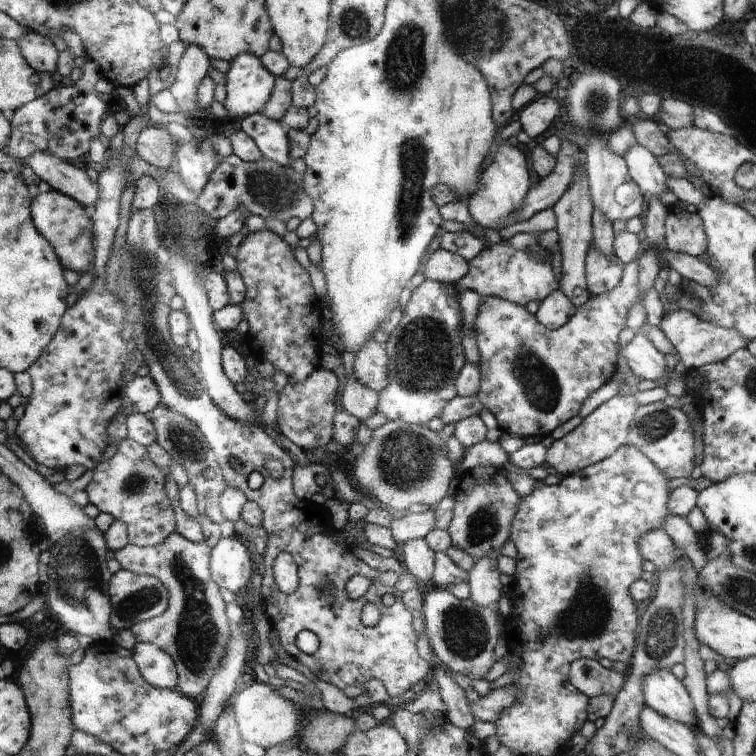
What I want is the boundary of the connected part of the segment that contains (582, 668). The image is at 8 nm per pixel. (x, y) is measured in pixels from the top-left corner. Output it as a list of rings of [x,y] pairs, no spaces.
[[[583,656],[571,664],[569,676],[571,684],[590,699],[601,695],[616,697],[628,674],[625,677],[624,673],[603,668],[598,660]]]

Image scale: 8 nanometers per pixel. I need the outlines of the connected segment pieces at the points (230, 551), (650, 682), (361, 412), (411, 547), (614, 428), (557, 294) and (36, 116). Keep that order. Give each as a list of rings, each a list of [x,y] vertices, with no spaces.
[[[236,534],[222,537],[211,550],[211,577],[220,589],[234,594],[250,582],[252,562],[244,544]]]
[[[667,669],[653,671],[651,674],[648,674],[643,685],[645,706],[662,717],[667,717],[673,722],[681,723],[686,727],[694,729],[697,722],[697,714],[695,712],[694,702],[690,700],[691,696],[686,690],[687,688],[683,685],[683,682],[678,681],[672,675],[671,671]]]
[[[346,376],[346,388],[339,399],[339,405],[361,423],[371,418],[378,409],[379,396],[374,390],[363,386],[354,376]]]
[[[425,538],[415,539],[402,546],[399,556],[404,570],[411,579],[416,578],[422,587],[431,587],[435,570],[435,553],[430,549]]]
[[[617,395],[598,406],[597,410],[583,419],[580,426],[561,440],[556,440],[547,449],[545,462],[553,466],[558,473],[566,476],[582,471],[592,464],[600,463],[627,445],[628,434],[636,418],[636,412],[642,407],[633,395]]]
[[[558,288],[540,302],[535,316],[548,329],[558,329],[574,317],[576,310],[577,307]]]
[[[90,60],[86,76],[80,82],[74,86],[54,88],[45,96],[21,107],[15,114],[13,138],[5,152],[20,159],[30,160],[39,151],[49,151],[66,161],[82,159],[88,154],[92,138],[101,137],[101,123],[110,108],[108,98],[98,96],[94,90],[100,78],[96,70],[96,62]]]

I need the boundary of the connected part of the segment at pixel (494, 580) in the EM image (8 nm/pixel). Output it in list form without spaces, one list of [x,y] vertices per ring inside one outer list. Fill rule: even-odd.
[[[496,558],[476,559],[474,567],[468,574],[470,599],[482,607],[496,607],[503,594]]]

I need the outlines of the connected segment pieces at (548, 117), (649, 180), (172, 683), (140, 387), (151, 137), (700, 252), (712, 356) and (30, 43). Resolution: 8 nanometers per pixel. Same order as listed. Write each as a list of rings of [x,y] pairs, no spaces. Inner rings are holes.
[[[547,95],[537,96],[522,108],[518,121],[522,124],[522,131],[531,139],[536,138],[552,124],[558,116],[558,102]]]
[[[635,144],[622,157],[627,165],[629,178],[643,195],[660,196],[667,190],[667,176],[657,158],[644,146]]]
[[[137,642],[132,652],[139,672],[151,685],[160,689],[178,688],[178,666],[170,654],[154,644],[140,642]]]
[[[149,375],[136,377],[129,382],[126,396],[132,400],[134,411],[144,415],[150,415],[162,404],[162,394],[159,393],[155,380]]]
[[[147,126],[136,142],[136,152],[142,160],[146,160],[148,164],[158,168],[158,170],[172,169],[172,160],[176,152],[172,145],[170,134],[159,127]]]
[[[678,201],[668,209],[665,219],[665,246],[674,253],[705,258],[707,236],[696,208]]]
[[[675,308],[673,312],[667,315],[664,314],[663,320],[658,327],[678,351],[678,356],[680,356],[688,371],[698,370],[705,365],[723,362],[737,351],[746,349],[748,344],[735,329],[713,326],[708,322],[702,321],[694,313],[680,308]]]
[[[28,30],[19,44],[28,63],[40,74],[59,72],[61,52],[51,37]]]

